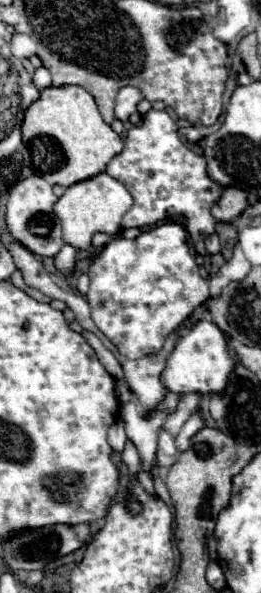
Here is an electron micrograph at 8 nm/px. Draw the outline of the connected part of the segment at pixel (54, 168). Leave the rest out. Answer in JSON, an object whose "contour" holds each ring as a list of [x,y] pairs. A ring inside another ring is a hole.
{"contour":[[[79,85],[43,89],[41,97],[25,111],[21,133],[25,165],[47,183],[63,187],[97,175],[123,149],[121,137],[103,121],[95,99]]]}

